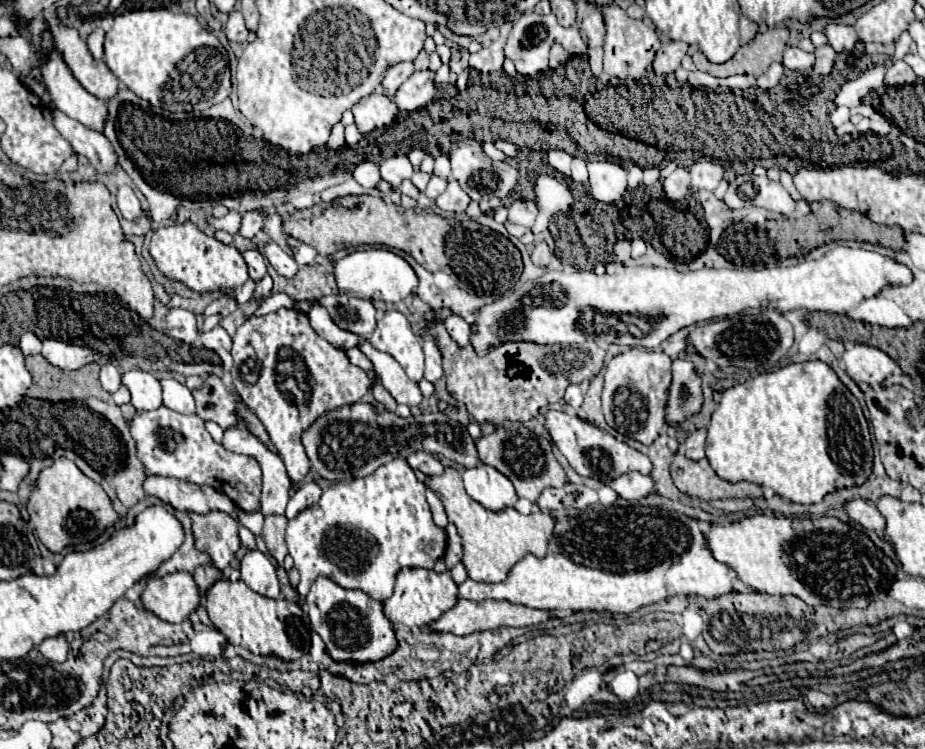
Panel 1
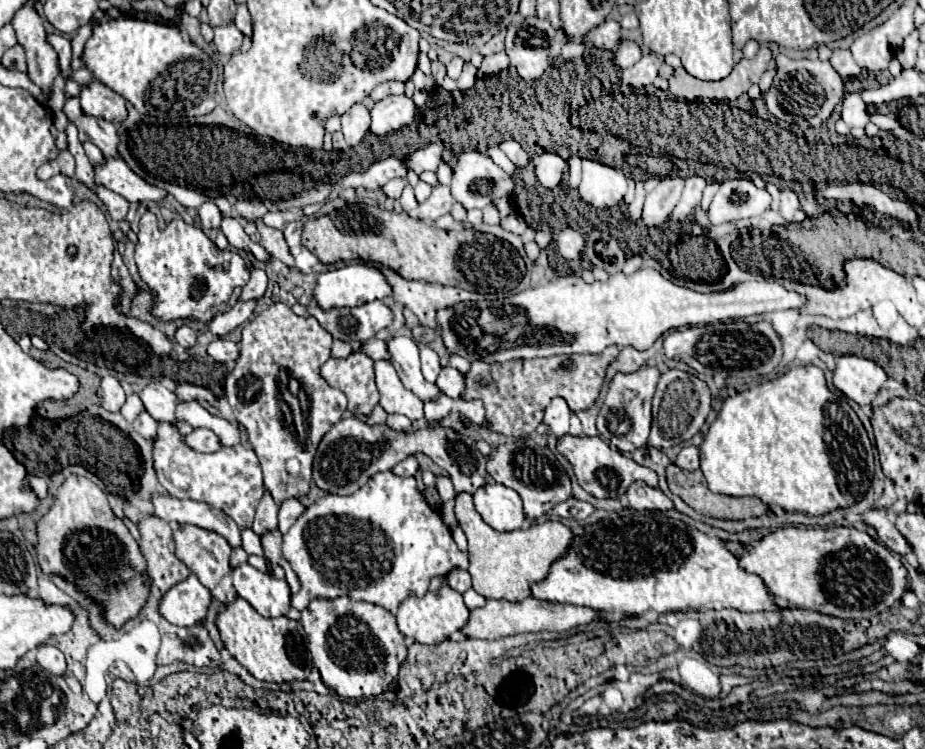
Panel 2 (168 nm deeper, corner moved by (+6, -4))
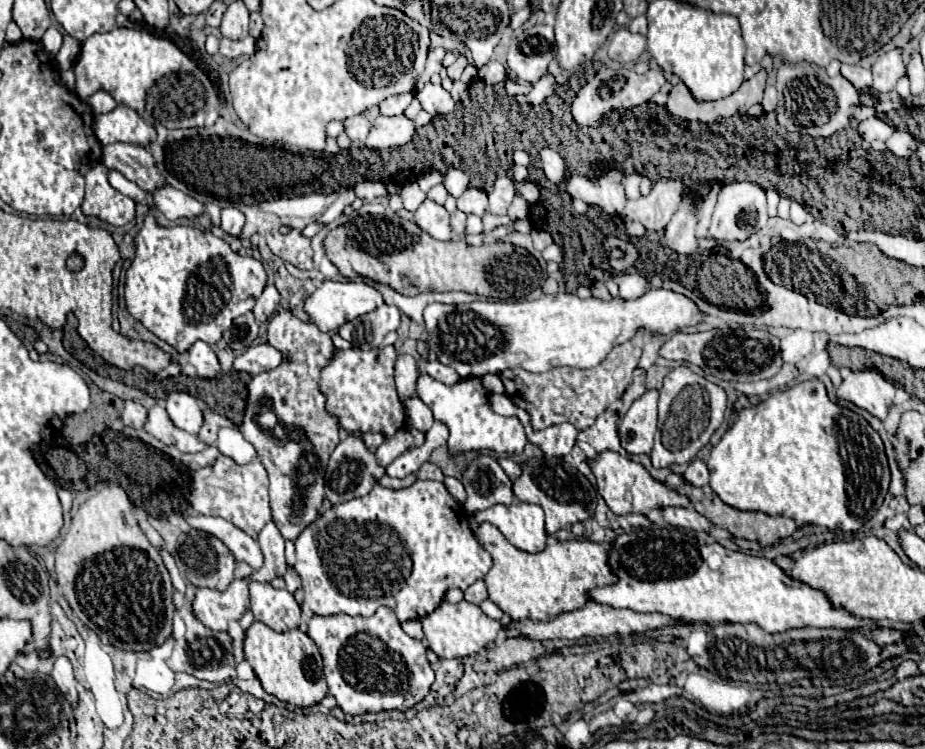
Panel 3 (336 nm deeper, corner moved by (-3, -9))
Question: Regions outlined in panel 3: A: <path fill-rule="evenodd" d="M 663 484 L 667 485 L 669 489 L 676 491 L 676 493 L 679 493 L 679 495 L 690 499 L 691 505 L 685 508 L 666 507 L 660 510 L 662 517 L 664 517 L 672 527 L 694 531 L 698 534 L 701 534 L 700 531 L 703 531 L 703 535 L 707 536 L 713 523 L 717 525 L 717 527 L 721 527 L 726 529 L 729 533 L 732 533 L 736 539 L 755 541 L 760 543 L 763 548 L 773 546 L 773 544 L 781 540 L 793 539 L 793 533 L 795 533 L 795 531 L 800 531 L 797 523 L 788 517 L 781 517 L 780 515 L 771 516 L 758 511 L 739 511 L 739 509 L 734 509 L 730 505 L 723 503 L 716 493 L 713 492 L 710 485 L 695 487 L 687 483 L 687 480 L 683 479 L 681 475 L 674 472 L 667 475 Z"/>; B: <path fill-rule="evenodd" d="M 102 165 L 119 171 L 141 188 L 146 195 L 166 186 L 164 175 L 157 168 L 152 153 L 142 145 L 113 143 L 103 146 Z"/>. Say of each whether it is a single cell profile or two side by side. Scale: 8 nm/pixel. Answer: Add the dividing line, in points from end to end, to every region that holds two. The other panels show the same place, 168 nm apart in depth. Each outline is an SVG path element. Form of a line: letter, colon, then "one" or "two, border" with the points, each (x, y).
A: two, border (691, 504), (701, 514), (711, 524)
B: one

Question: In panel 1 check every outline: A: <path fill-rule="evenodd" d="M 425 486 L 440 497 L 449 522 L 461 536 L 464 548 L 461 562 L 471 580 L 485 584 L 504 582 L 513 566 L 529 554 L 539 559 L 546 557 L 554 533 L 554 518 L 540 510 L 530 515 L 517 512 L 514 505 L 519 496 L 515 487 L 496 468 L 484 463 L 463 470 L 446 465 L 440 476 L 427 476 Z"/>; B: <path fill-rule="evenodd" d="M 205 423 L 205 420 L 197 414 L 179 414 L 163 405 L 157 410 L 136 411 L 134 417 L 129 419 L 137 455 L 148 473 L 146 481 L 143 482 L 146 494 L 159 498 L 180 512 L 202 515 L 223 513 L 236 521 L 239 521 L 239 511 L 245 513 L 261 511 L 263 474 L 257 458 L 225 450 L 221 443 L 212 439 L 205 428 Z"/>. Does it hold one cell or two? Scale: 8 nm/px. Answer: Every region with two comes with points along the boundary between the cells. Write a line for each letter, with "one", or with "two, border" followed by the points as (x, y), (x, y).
A: two, border (461, 470), (465, 491), (480, 504), (491, 511), (513, 507)
B: two, border (148, 475), (175, 477), (191, 483), (209, 485), (223, 493), (239, 510)

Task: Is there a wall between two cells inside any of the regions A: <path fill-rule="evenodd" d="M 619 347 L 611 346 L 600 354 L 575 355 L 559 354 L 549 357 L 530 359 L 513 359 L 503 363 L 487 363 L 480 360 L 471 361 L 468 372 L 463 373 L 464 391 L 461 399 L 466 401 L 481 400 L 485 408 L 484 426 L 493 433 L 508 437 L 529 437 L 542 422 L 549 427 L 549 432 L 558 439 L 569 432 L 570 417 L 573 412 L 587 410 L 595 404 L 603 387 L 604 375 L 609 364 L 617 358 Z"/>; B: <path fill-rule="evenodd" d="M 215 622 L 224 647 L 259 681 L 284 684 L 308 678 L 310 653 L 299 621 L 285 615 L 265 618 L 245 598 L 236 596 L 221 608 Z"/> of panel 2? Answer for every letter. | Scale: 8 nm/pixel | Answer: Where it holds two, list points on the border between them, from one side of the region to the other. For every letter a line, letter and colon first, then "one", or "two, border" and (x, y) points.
A: two, border (572, 412), (562, 397), (555, 396), (544, 410), (543, 421)
B: one

